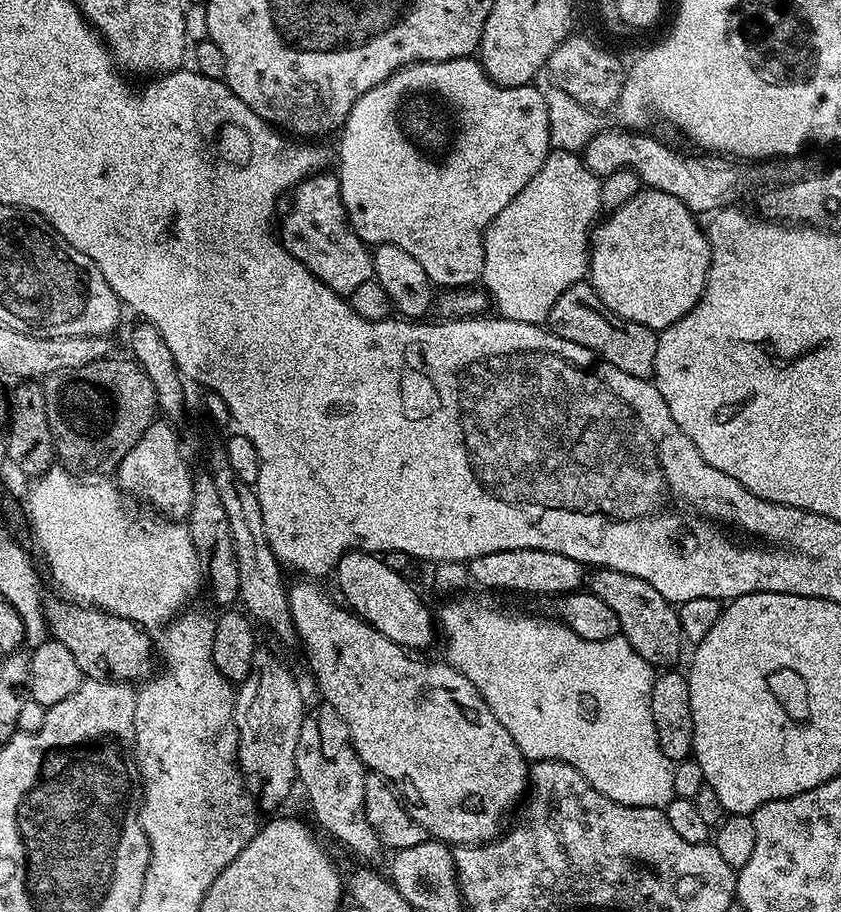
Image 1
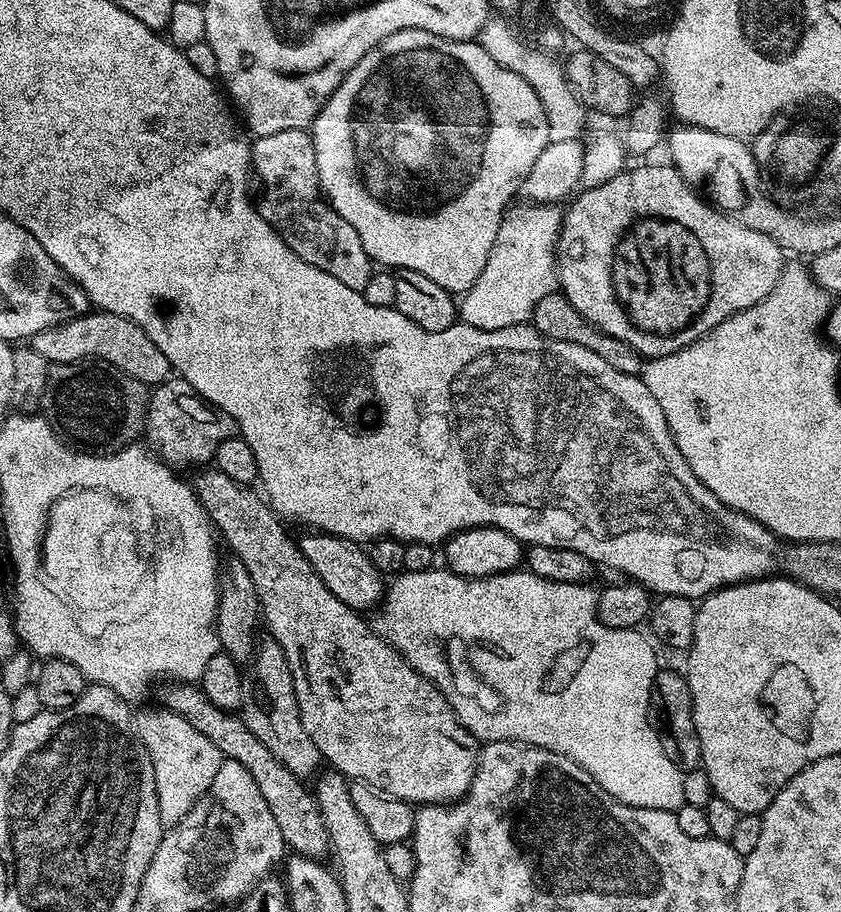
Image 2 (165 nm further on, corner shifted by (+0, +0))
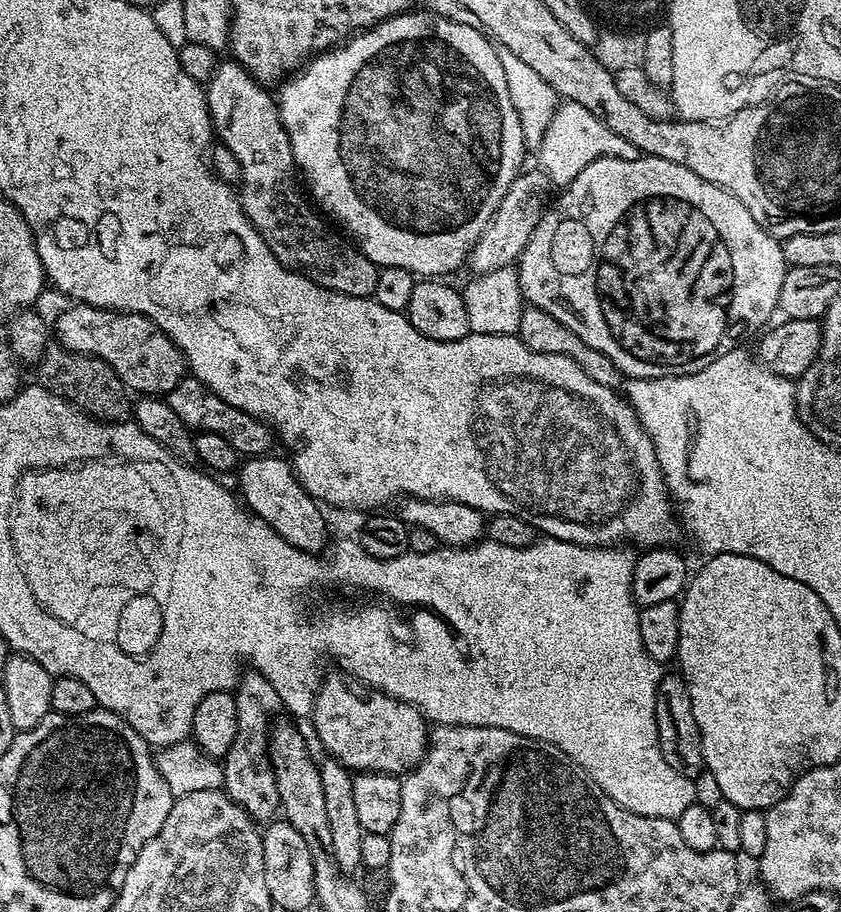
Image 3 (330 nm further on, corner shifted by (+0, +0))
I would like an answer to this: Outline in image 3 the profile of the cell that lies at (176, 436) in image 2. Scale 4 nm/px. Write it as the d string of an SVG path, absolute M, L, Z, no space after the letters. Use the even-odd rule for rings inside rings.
M186 378L178 382L178 386L174 386L174 390L168 392L166 399L170 410L174 410L174 414L178 414L178 418L182 418L182 422L186 422L188 428L196 432L222 434L241 457L266 456L273 451L274 433L263 420L246 414L246 410L238 410L238 406L230 406L230 402L224 402L201 380Z

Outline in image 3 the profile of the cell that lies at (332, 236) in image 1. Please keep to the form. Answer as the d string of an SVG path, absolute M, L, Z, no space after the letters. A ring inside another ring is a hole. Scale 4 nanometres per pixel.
M227 58L217 63L211 78L206 81L204 93L215 139L230 150L234 150L238 164L241 166L238 195L246 218L255 226L258 234L262 234L266 246L270 246L274 258L278 258L278 262L282 262L284 268L290 269L291 272L301 272L306 278L318 282L318 286L326 286L335 292L351 296L375 297L380 268L374 262L370 262L370 258L366 258L366 254L362 254L359 248L349 243L339 231L331 232L320 221L321 213L306 199L301 181L298 179L294 150L290 146L290 138L280 117L280 109L273 93L271 96L267 90L269 89L258 82L239 61Z

